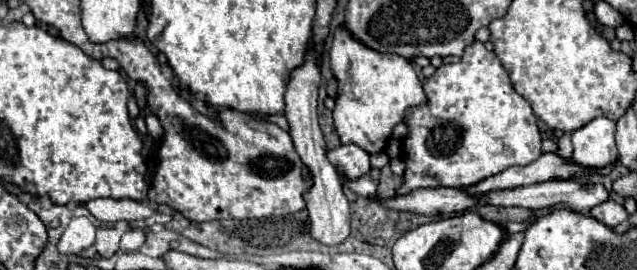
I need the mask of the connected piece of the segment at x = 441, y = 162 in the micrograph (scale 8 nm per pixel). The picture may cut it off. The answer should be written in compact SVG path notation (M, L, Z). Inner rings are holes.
M480 41L470 43L458 63L442 63L432 77L424 83L426 103L410 107L406 111L408 133L402 141L402 153L406 159L406 183L398 193L418 187L468 187L494 173L502 173L512 165L528 165L536 161L540 151L540 131L530 105L514 91L508 71L502 67L494 51L488 51Z

